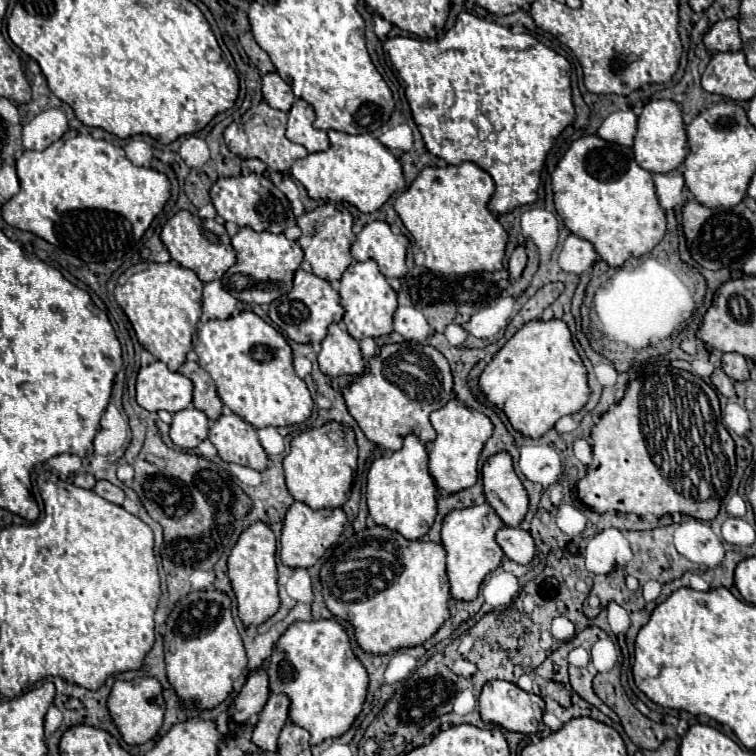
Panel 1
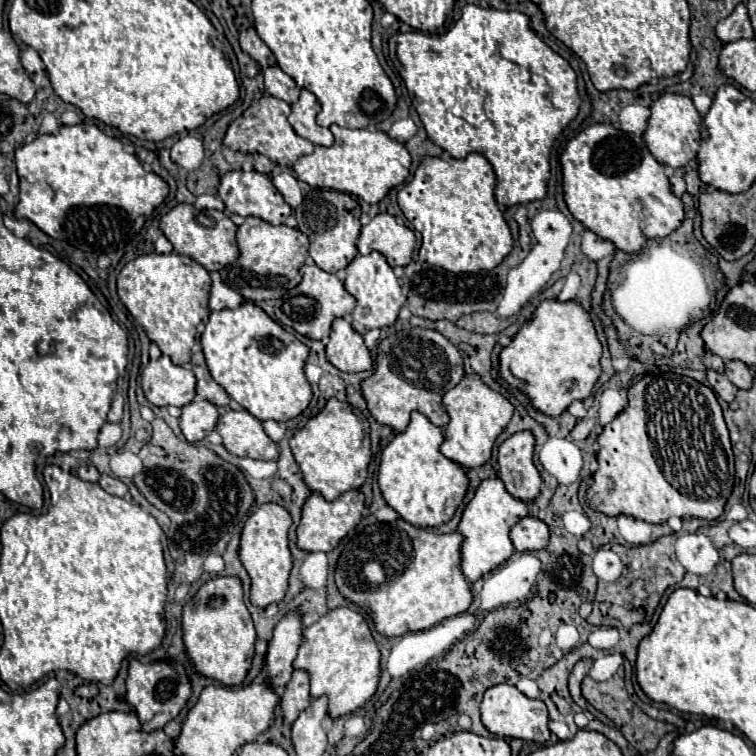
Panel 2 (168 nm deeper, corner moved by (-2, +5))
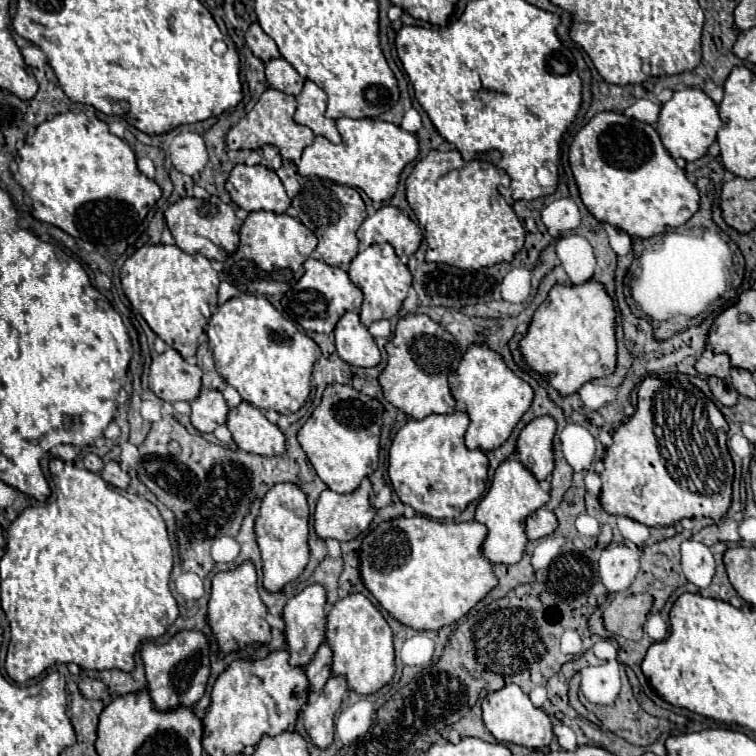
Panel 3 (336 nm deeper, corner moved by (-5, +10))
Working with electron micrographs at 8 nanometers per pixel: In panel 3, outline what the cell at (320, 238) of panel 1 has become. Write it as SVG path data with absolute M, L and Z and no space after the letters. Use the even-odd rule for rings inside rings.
M311 178L303 184L301 192L293 200L293 206L299 212L297 218L317 236L319 244L315 250L323 262L327 262L329 266L337 266L337 264L349 264L355 258L359 250L357 228L367 218L365 202L355 188L341 186L323 178Z

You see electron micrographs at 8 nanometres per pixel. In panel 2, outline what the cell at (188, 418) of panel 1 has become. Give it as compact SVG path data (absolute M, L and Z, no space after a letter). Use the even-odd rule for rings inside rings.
M192 401L182 407L182 417L180 417L180 429L182 435L188 441L200 441L204 439L218 421L218 409L210 401Z

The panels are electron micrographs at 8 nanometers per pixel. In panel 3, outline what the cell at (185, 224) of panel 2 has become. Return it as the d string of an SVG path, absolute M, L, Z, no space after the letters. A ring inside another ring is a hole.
M211 196L207 200L199 198L181 198L179 202L171 204L165 212L167 228L171 230L175 244L187 252L187 254L203 254L209 260L227 260L239 246L239 230L241 220L235 216L235 210L231 204L221 202L217 196Z

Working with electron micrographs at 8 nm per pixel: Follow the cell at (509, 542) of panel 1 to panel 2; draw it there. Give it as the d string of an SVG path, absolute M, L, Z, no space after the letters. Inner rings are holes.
M524 517L510 529L510 539L516 551L540 551L548 545L550 533L546 523L534 517Z

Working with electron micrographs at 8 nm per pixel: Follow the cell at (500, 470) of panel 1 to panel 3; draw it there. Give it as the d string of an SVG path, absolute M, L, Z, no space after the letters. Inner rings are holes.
M539 416L531 424L527 424L519 434L517 440L519 458L537 476L537 480L545 480L553 472L555 430L557 422L551 416Z

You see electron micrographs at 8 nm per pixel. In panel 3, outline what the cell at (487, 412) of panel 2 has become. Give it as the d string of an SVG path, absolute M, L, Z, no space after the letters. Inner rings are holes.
M471 344L471 348L467 348L457 372L449 376L449 386L457 404L471 418L471 424L465 434L465 444L471 450L481 448L489 452L499 448L511 436L513 428L533 400L531 386L507 366L505 358L499 352L487 348L487 344Z

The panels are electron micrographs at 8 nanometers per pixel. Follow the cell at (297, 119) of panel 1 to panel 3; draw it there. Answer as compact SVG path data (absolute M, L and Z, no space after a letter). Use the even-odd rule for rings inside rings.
M311 80L305 82L303 92L297 96L297 112L295 122L309 126L317 136L325 136L333 144L341 142L341 136L335 128L335 120L325 118L327 94Z

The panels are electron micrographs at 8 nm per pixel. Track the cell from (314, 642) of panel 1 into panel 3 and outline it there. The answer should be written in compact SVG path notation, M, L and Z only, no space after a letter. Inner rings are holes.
M361 592L333 604L327 614L327 642L333 648L333 674L345 676L351 690L371 694L381 690L395 674L393 632L373 602Z

